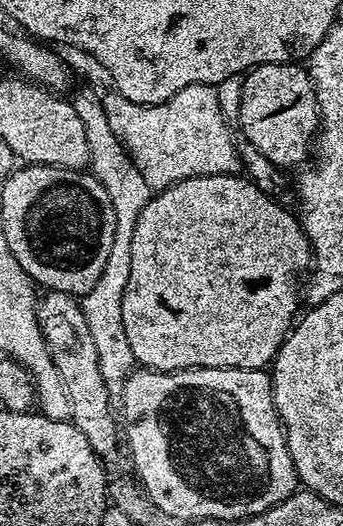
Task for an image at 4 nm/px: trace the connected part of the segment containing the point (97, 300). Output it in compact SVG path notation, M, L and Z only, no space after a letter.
M82 88L72 96L72 103L76 115L84 126L84 138L88 138L89 171L93 172L100 186L104 186L104 191L112 201L112 210L116 214L116 234L112 238L112 251L108 253L108 262L104 262L104 274L100 274L100 282L96 282L96 286L92 286L92 290L88 290L88 294L81 297L80 303L84 310L84 318L88 318L88 330L92 333L92 342L96 345L96 358L100 358L100 374L104 374L104 382L111 397L118 398L121 397L130 373L136 368L132 345L128 342L128 334L124 334L124 290L128 286L128 274L132 274L132 234L136 231L136 218L140 218L140 210L148 206L152 190L148 182L144 182L144 174L136 170L136 162L132 162L132 158L126 153L116 134L112 134L112 126L104 115L102 96L94 93L90 88Z

